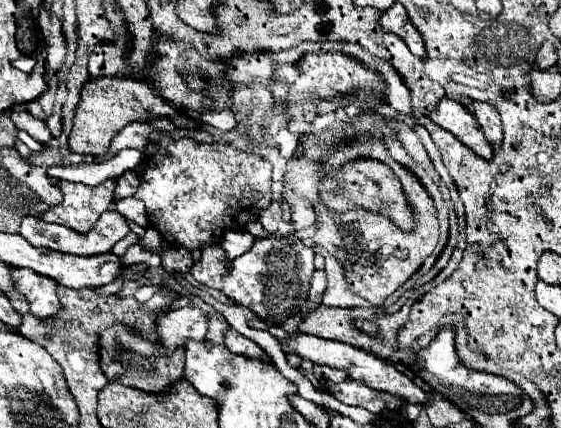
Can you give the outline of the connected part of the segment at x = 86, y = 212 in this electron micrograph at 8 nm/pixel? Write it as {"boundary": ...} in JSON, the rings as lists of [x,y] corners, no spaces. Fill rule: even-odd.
{"boundary":[[[59,181],[59,189],[65,195],[63,203],[51,207],[41,215],[41,219],[47,223],[67,225],[69,229],[79,233],[87,233],[113,201],[115,181],[105,181],[97,187]]]}

